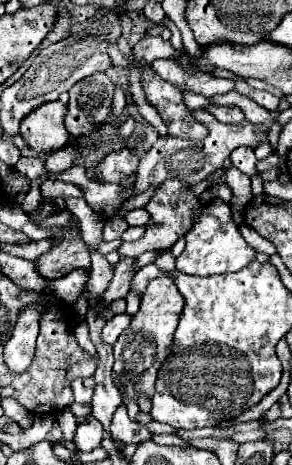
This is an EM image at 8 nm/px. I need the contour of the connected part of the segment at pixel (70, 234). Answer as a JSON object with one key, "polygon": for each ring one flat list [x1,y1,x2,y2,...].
{"polygon":[[75,216,65,226,61,226,61,232,57,232,53,238,59,242,35,260,35,268,39,268,43,278,61,278,75,268,91,270,89,248,81,238,79,220]]}

